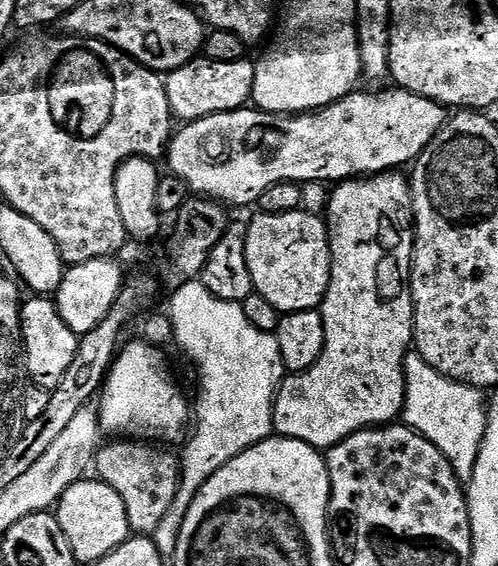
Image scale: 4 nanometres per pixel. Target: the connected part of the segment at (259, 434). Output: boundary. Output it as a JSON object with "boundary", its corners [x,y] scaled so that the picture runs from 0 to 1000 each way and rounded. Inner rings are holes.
{"boundary":[[[398,495],[361,500],[337,534],[333,557],[345,572],[351,608],[369,617],[371,629],[398,654],[402,693],[386,721],[390,760],[384,758],[367,790],[361,866],[341,905],[313,936],[319,952],[359,947],[369,906],[386,894],[386,878],[404,871],[428,834],[544,769],[546,716],[574,666],[552,588],[510,580],[510,572],[494,565],[484,535],[430,523]]]}

